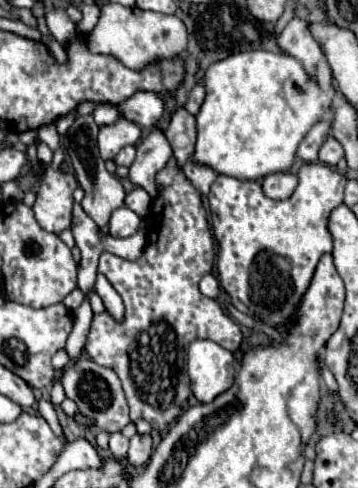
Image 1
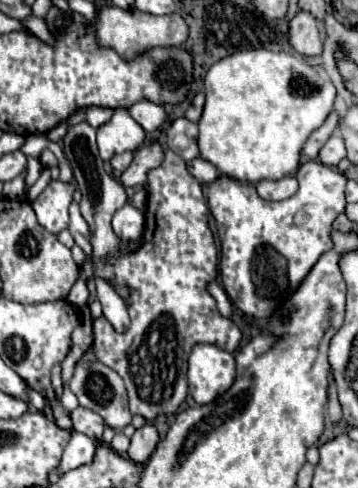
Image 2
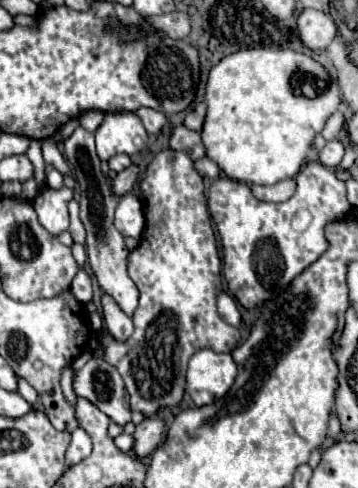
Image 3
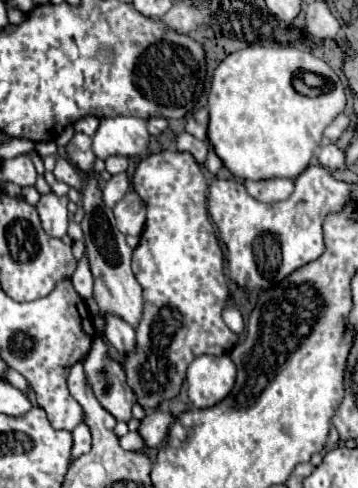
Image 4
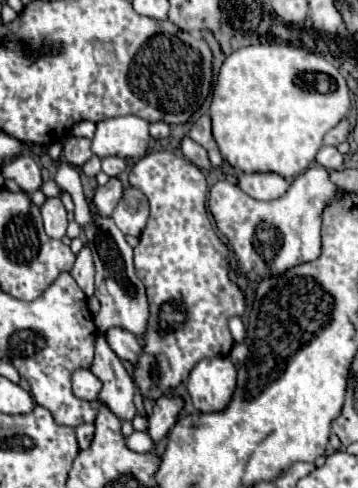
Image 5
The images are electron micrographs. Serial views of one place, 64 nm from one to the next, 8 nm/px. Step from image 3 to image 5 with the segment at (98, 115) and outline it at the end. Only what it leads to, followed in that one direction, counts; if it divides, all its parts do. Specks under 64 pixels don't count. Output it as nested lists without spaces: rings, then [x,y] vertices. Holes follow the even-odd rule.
[[[78,122],[72,130],[70,130],[70,134],[72,136],[82,136],[82,138],[92,138],[94,136],[94,124],[92,122]]]

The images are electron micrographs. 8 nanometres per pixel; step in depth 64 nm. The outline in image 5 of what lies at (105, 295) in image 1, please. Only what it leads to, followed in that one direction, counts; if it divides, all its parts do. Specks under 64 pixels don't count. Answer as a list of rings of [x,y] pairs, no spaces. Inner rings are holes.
[[[110,328],[106,334],[110,348],[118,354],[118,358],[124,358],[130,364],[138,364],[138,358],[142,354],[142,344],[130,332],[122,328]]]

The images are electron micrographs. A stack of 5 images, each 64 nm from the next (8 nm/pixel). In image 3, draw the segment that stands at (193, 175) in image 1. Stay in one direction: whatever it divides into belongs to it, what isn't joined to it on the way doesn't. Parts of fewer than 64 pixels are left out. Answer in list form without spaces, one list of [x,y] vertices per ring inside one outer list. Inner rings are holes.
[[[202,158],[202,160],[196,160],[196,170],[202,174],[202,176],[208,176],[208,178],[218,178],[220,174],[220,168],[214,160],[210,158]]]

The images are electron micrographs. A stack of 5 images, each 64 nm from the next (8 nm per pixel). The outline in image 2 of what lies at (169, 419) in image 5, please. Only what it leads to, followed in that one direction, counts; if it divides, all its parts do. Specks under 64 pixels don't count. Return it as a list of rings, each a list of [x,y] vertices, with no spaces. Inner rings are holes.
[[[146,422],[142,428],[138,428],[132,436],[130,448],[128,448],[128,456],[136,462],[136,464],[144,464],[150,454],[154,452],[156,444],[158,444],[158,430],[152,422]]]

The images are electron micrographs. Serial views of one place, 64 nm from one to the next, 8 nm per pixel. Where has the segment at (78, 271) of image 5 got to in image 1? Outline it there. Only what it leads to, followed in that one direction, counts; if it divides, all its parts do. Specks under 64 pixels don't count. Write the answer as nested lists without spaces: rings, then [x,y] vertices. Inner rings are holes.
[[[74,288],[74,290],[64,298],[64,306],[66,306],[68,310],[76,310],[76,308],[82,304],[84,298],[86,298],[84,292],[82,292],[80,288]]]

